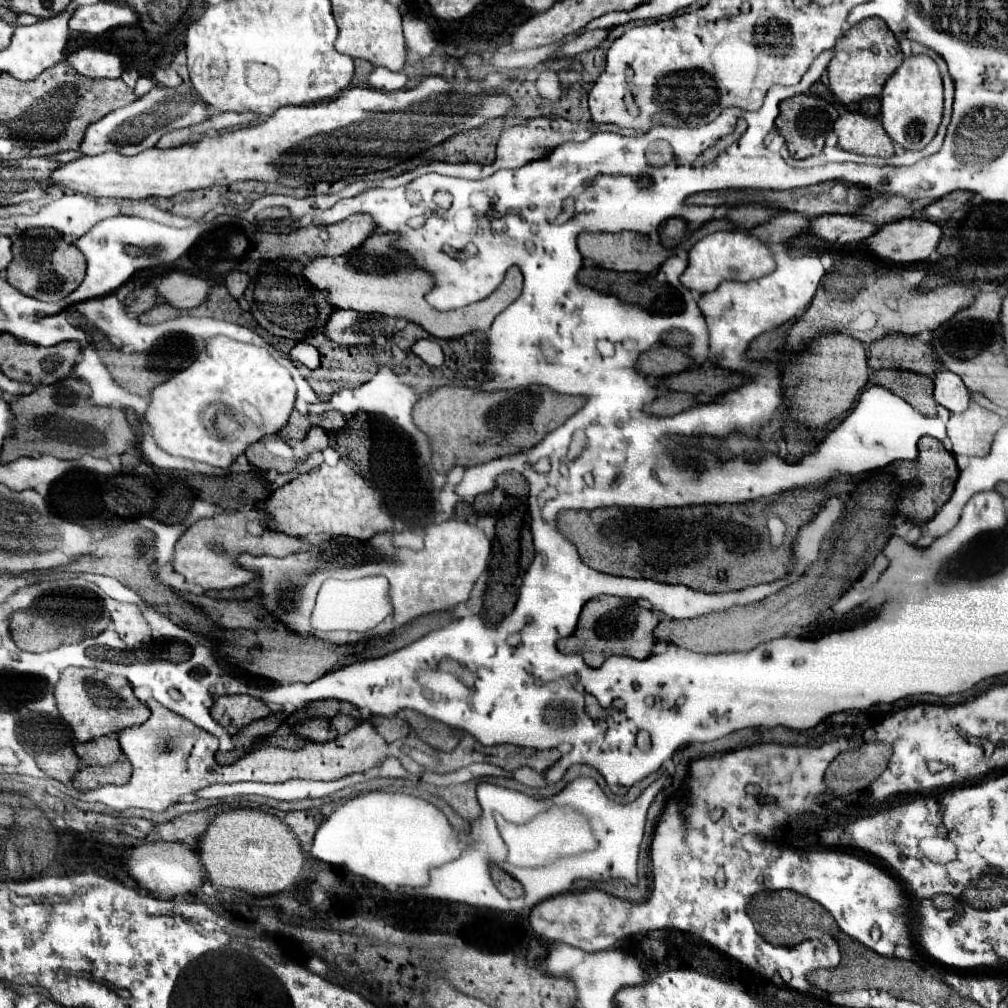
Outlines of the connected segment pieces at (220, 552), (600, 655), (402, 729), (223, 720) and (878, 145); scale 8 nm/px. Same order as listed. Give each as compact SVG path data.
M254 510L254 514L240 514L240 512L222 512L210 518L202 518L194 522L182 538L176 542L176 550L172 556L174 572L182 574L188 584L198 584L204 590L222 590L222 588L236 588L242 584L252 582L256 576L244 568L238 568L236 558L242 552L250 554L274 554L280 552L296 552L302 550L306 544L300 538L290 538L280 532L272 532L266 526L266 514Z
M598 596L586 602L574 634L564 640L558 640L556 648L562 654L582 654L584 662L590 668L598 668L606 658L614 654L644 660L656 644L652 636L654 624L658 624L658 618L654 618L654 614L648 608L616 596Z
M374 716L370 720L370 724L376 728L376 732L380 736L384 736L386 742L396 742L398 738L408 736L410 728L408 724L400 718L400 716L392 716L392 718L382 718L382 716Z
M220 696L214 700L214 706L210 710L212 718L220 726L248 726L254 720L266 718L270 714L268 706L262 700L256 700L252 696Z
M846 112L834 122L834 134L838 136L838 148L846 152L880 158L890 158L894 154L894 144L876 118Z

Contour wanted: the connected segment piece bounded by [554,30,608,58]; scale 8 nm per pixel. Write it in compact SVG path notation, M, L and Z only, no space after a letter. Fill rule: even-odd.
M592 30L592 32L582 32L578 38L574 38L572 42L564 44L562 50L558 50L558 54L554 54L556 58L562 58L562 56L576 56L580 52L586 52L586 50L592 50L596 46L600 46L608 36L608 30Z

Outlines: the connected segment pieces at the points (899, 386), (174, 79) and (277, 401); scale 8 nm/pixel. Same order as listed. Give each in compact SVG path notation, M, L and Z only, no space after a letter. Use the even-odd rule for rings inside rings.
M878 370L870 376L870 382L876 386L884 386L892 394L904 398L920 414L936 416L932 378L926 378L920 374L908 374L904 370Z
M158 68L158 70L154 72L154 78L156 78L160 84L170 86L170 88L176 88L176 86L182 84L182 78L180 78L172 68Z
M214 336L186 370L174 374L170 380L158 384L152 390L144 420L150 426L152 438L164 452L198 460L216 468L230 468L230 464L240 454L244 454L250 444L258 442L262 436L276 434L282 426L288 424L290 412L294 410L294 400L296 384L290 372L280 366L266 348L236 342L226 336ZM240 402L248 402L256 410L262 410L262 428L250 422L250 426L246 426L238 438L230 440L226 434L222 436L220 432L210 432L204 426L200 412L204 412L210 404Z

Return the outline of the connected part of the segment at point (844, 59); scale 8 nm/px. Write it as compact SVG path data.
M868 18L866 22L860 22L850 28L848 34L836 42L834 58L828 66L830 90L842 104L880 96L886 80L900 68L902 60L904 56L900 44L894 34L886 28L886 24L878 18Z

